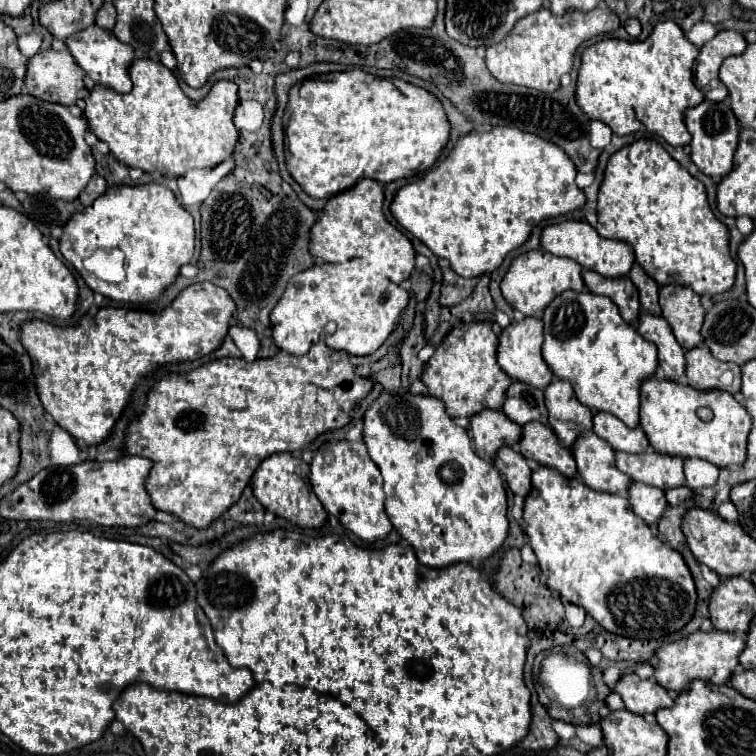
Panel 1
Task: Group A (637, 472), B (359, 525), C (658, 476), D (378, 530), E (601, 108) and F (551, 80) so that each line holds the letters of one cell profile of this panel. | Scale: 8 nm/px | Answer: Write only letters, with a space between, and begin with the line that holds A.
A C
B D
E
F

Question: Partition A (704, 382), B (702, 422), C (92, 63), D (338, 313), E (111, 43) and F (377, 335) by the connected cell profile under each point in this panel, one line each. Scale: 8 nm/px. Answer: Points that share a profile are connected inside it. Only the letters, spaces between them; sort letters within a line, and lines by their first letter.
A
B
C E
D F

